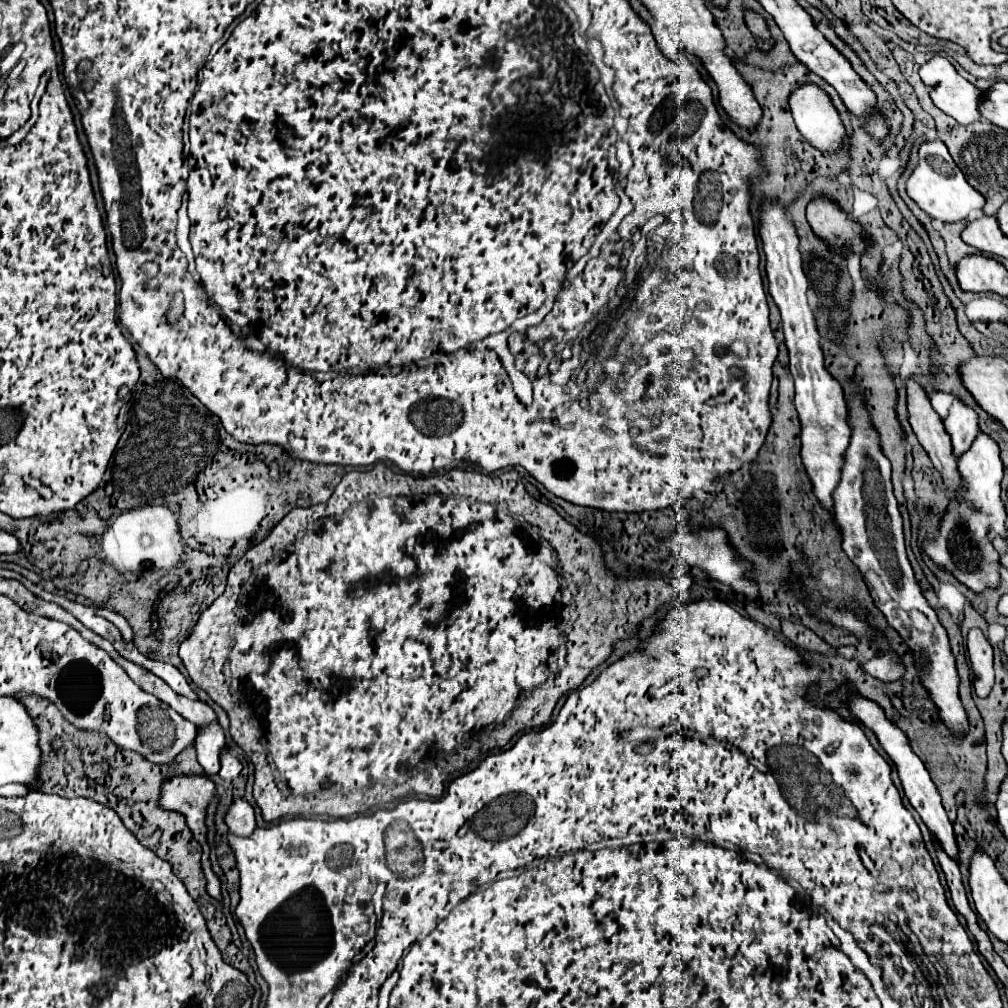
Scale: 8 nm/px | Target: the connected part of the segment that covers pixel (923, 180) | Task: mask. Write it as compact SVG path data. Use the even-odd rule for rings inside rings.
M940 140L922 142L918 148L918 158L920 160L906 182L906 192L930 218L942 222L966 220L970 212L980 210L984 206L984 198L966 182L964 174L954 164L948 148Z

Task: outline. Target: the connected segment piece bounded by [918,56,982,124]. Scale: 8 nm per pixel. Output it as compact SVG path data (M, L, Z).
M932 56L926 64L920 66L918 74L920 74L922 82L930 88L930 98L932 98L934 106L940 108L944 114L952 116L960 124L972 124L972 122L980 120L978 106L980 106L982 92L974 84L970 84L968 80L964 80L944 56Z

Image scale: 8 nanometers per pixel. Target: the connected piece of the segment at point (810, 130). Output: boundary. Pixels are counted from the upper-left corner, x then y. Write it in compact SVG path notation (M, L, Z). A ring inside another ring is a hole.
M814 84L800 86L790 96L790 110L800 134L818 150L836 152L846 130L830 96Z

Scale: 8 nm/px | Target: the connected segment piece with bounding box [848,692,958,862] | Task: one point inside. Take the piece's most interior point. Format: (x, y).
(919, 789)

